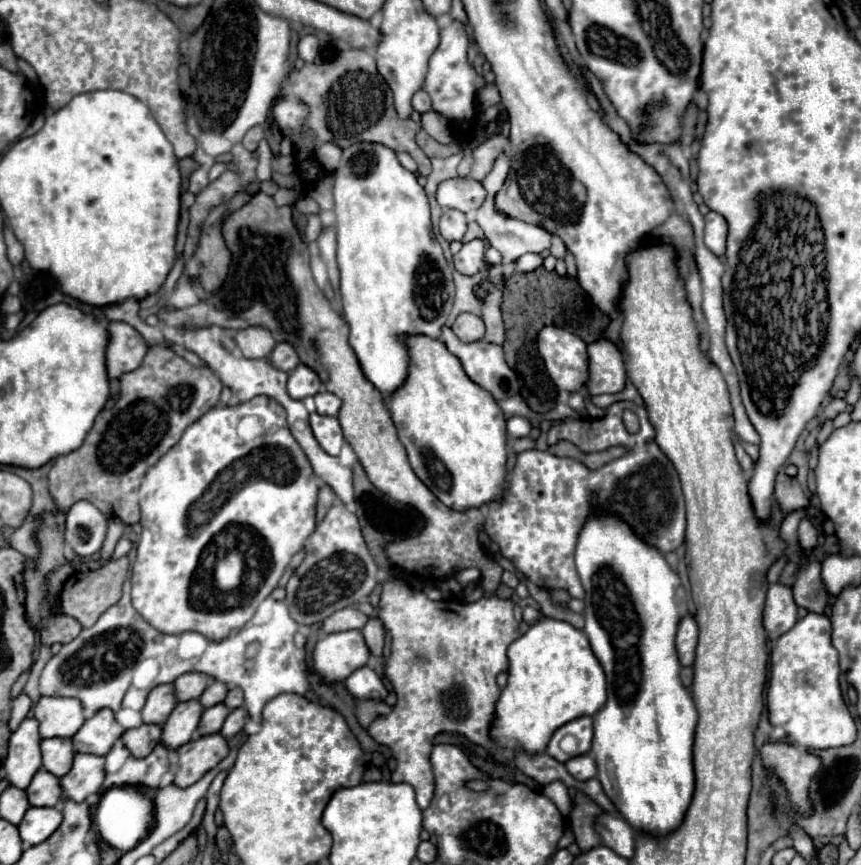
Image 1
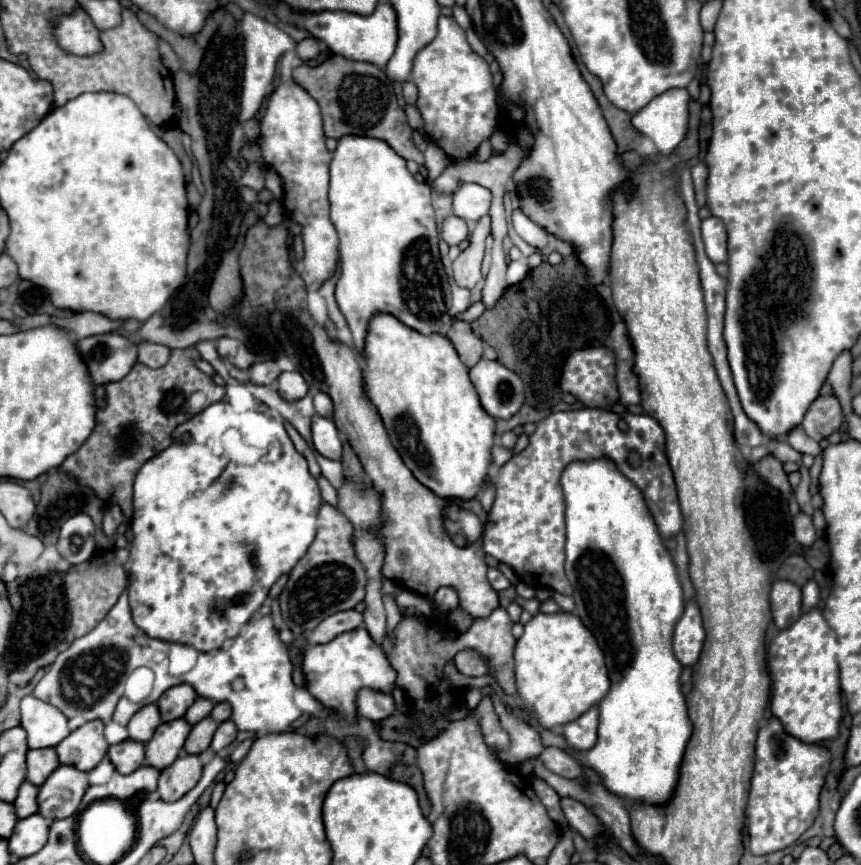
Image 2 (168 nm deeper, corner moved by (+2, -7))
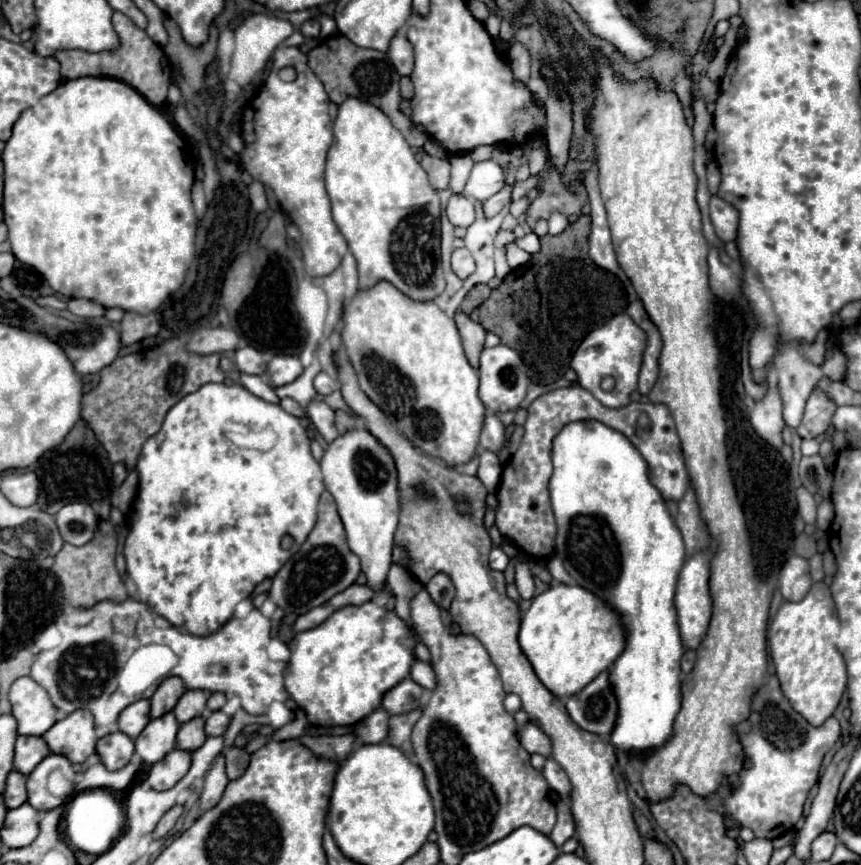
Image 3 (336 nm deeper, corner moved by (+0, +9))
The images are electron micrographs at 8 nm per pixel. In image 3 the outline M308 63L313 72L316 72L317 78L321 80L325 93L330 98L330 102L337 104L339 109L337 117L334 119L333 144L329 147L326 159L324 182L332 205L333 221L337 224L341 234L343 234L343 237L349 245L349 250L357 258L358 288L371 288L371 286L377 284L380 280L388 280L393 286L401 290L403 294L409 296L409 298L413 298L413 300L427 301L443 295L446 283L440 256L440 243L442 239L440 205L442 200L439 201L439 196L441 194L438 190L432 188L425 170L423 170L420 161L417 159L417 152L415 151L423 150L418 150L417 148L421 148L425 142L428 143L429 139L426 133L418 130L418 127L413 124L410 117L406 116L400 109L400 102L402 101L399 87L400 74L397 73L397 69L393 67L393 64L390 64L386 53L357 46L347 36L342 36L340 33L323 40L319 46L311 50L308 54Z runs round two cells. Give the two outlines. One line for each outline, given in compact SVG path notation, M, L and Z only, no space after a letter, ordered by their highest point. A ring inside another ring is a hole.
M337 33L323 40L319 46L309 52L308 63L313 72L316 72L317 78L321 80L330 102L339 105L347 96L356 96L361 100L371 102L391 119L393 126L403 134L413 150L421 151L423 149L417 148L429 142L426 133L418 130L410 117L400 109L402 101L399 87L400 74L397 73L393 64L390 64L386 53L357 46L347 36Z
M347 96L338 109L324 182L332 205L333 221L357 258L358 288L371 288L380 280L388 280L413 300L427 301L443 295L446 283L440 256L441 194L432 188L417 159L417 152L380 108L356 96Z

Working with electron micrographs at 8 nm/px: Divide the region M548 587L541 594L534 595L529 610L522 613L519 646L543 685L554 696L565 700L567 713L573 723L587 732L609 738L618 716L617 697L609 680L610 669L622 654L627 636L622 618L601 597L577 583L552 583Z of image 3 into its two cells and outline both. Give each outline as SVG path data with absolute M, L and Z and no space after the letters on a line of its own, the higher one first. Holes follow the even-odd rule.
M574 582L552 583L548 587L541 594L534 595L529 610L522 613L518 641L539 680L554 696L565 700L583 690L602 671L610 671L625 648L627 631L620 614L590 590Z
M602 671L599 676L591 680L583 690L566 697L564 703L567 713L573 719L573 723L592 734L610 737L618 716L618 702L614 688L609 680L610 671Z

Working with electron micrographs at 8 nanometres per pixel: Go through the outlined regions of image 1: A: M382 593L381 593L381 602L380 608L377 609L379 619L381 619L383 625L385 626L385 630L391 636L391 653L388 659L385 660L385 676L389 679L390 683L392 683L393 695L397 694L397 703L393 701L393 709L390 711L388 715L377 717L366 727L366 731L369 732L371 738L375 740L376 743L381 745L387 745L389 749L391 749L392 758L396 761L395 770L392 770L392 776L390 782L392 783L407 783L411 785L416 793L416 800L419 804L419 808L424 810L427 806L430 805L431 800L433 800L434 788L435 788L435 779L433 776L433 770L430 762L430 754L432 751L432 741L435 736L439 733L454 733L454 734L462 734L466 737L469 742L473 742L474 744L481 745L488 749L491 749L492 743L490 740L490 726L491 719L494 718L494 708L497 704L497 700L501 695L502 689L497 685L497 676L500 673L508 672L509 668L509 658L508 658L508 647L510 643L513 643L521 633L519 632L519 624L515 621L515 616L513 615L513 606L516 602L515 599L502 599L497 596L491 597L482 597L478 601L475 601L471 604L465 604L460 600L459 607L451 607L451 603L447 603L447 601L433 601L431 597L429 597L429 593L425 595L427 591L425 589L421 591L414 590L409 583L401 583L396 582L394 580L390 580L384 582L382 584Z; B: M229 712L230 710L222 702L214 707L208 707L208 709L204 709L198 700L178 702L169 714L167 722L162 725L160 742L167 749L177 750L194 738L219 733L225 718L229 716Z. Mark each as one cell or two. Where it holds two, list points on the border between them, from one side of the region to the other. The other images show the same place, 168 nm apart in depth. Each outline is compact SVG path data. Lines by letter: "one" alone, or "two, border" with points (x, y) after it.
A: one
B: two, border (204, 709), (200, 714), (198, 724), (193, 733), (194, 737)

